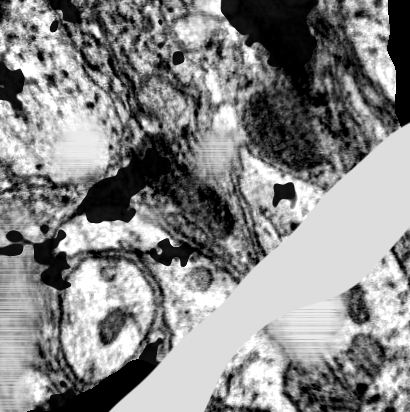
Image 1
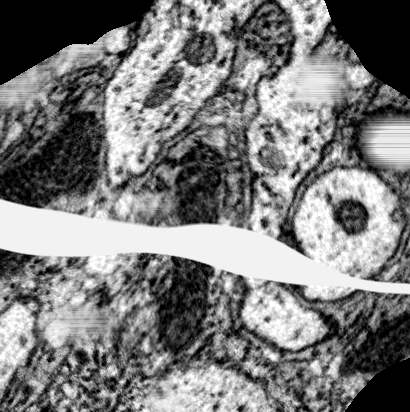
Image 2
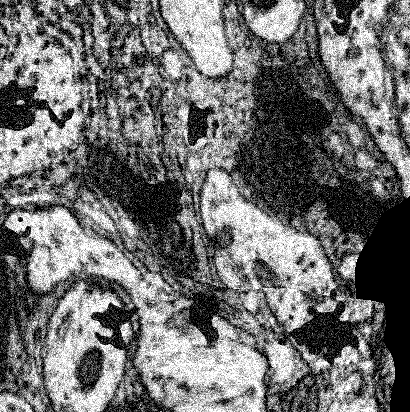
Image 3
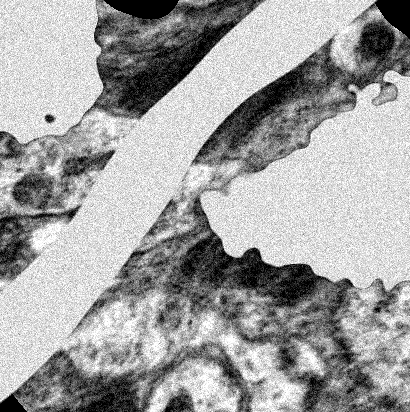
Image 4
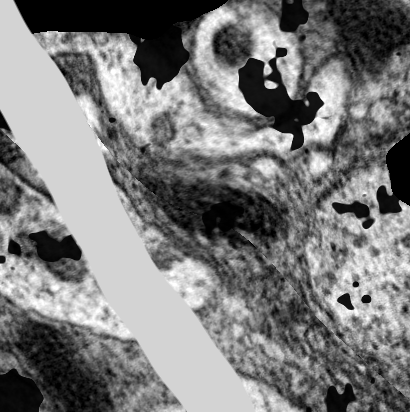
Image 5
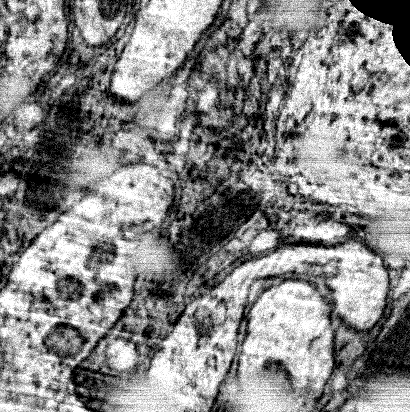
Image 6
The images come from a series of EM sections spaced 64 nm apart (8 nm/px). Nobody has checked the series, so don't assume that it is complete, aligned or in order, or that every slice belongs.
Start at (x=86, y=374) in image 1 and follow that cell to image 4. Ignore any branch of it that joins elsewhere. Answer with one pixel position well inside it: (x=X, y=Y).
(x=196, y=405)

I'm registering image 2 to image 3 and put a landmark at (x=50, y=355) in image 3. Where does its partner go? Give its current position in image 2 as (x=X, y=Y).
(x=372, y=269)

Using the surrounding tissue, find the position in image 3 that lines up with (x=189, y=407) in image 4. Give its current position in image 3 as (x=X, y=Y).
(x=85, y=359)

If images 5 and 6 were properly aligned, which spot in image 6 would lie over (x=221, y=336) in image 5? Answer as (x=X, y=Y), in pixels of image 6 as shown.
(x=148, y=130)

